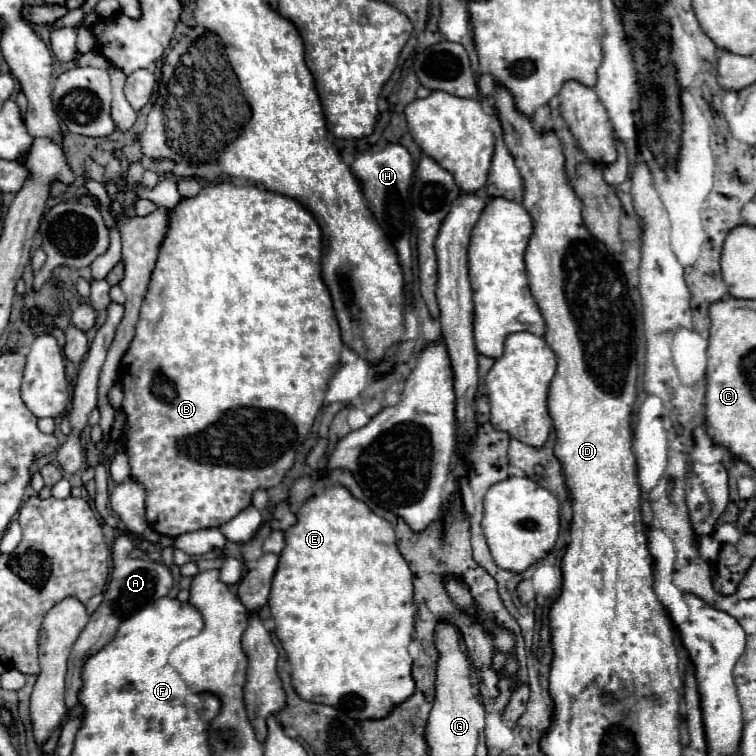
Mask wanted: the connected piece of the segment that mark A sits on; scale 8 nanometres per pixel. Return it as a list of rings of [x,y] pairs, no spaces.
[[[116,538],[114,546],[112,546],[114,572],[112,572],[108,590],[104,594],[104,600],[102,600],[100,608],[90,616],[90,622],[86,624],[82,634],[78,636],[78,640],[72,648],[72,654],[68,658],[68,672],[66,672],[66,706],[68,708],[78,704],[78,690],[82,686],[80,668],[82,668],[82,662],[86,660],[86,656],[90,656],[90,654],[98,652],[102,646],[106,646],[114,638],[118,626],[128,616],[142,610],[150,602],[168,596],[172,586],[174,586],[174,580],[170,580],[172,572],[166,564],[152,564],[152,562],[146,562],[146,560],[140,560],[140,558],[130,558],[130,552],[132,552],[134,546],[136,546],[136,542],[132,538]]]

